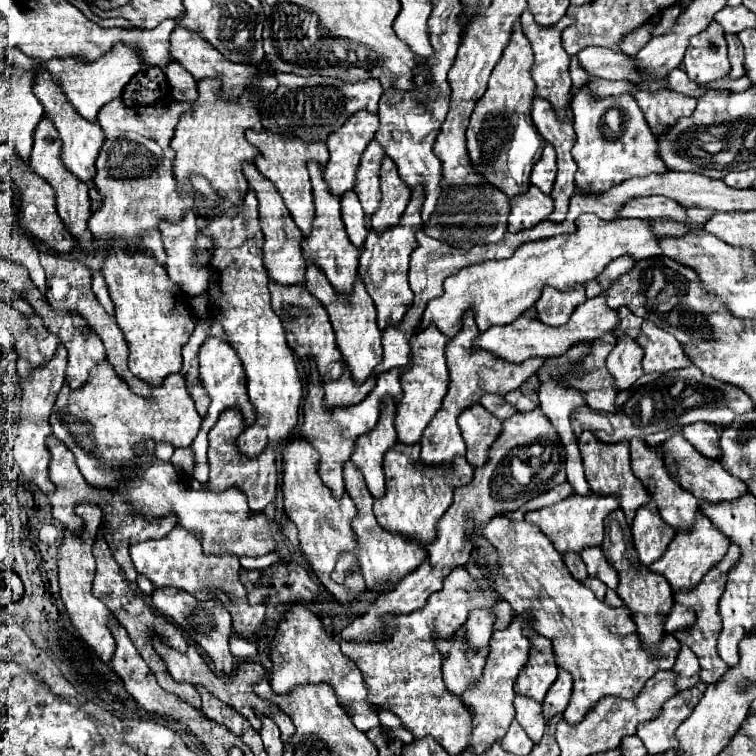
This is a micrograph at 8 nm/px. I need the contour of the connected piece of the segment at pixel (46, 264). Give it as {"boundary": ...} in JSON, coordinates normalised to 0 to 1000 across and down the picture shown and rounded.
{"boundary":[[[56,335],[53,343],[56,343],[56,353],[61,358],[61,396],[63,396],[63,401],[71,409],[79,409],[79,411],[106,414],[119,427],[119,433],[130,440],[130,446],[135,448],[135,454],[140,459],[140,472],[143,472],[146,483],[153,488],[156,499],[161,499],[180,522],[190,522],[190,525],[198,522],[198,509],[185,504],[183,499],[177,499],[169,488],[169,456],[164,451],[164,443],[161,443],[153,422],[143,419],[143,414],[138,411],[132,398],[122,388],[122,361],[119,361],[119,356],[106,345],[85,343],[85,340],[66,337],[66,335]]]}

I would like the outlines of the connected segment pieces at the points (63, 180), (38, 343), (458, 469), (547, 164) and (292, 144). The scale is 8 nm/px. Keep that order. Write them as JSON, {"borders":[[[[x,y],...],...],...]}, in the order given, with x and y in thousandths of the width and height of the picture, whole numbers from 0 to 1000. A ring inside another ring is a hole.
{"borders":[[[[56,155],[56,160],[50,163],[50,168],[45,173],[45,197],[42,197],[42,205],[40,205],[40,221],[42,221],[42,226],[48,226],[53,234],[58,234],[69,245],[69,250],[74,253],[77,284],[82,287],[82,292],[90,300],[90,306],[103,316],[103,321],[106,321],[103,329],[116,335],[119,332],[119,321],[122,321],[122,308],[116,303],[116,290],[119,290],[116,245],[103,239],[103,234],[98,234],[98,229],[85,224],[85,216],[82,216],[79,205],[82,205],[79,179],[74,176],[71,163],[63,160],[61,155]]],[[[11,403],[11,411],[13,411],[13,419],[19,422],[16,443],[21,448],[24,470],[37,475],[42,485],[53,485],[63,480],[63,475],[69,475],[79,454],[77,446],[56,430],[56,422],[48,414],[42,419],[32,419],[29,414],[19,411],[16,403]]],[[[524,586],[508,604],[508,631],[511,631],[511,655],[495,665],[495,681],[508,700],[526,702],[532,708],[556,713],[558,721],[566,721],[577,710],[577,692],[598,668],[601,647],[624,636],[627,618],[619,615],[614,604],[603,604],[601,620],[574,620],[556,610],[556,589]],[[601,626],[608,626],[603,631]]],[[[722,189],[714,213],[712,213],[712,216],[706,218],[706,224],[704,224],[701,242],[709,245],[717,255],[728,258],[730,245],[733,245],[733,237],[735,237],[735,202],[733,202],[730,192]]],[[[347,171],[347,173],[325,173],[325,184],[339,192],[344,197],[344,205],[339,208],[336,218],[344,224],[344,229],[357,237],[365,250],[370,253],[381,279],[386,282],[386,290],[392,292],[392,298],[397,300],[397,306],[402,311],[410,308],[413,300],[413,282],[415,282],[415,263],[413,263],[413,247],[410,247],[410,234],[407,234],[407,224],[405,216],[407,213],[421,213],[421,216],[434,216],[434,197],[426,187],[397,187],[392,181],[370,181],[362,173]]]]}

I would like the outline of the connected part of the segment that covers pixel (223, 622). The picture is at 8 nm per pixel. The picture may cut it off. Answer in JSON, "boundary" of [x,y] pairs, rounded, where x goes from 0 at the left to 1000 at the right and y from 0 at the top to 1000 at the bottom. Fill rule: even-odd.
{"boundary":[[[206,776],[201,782],[201,795],[204,795],[204,803],[214,813],[222,813],[238,832],[243,832],[251,840],[251,845],[259,853],[265,853],[280,869],[283,877],[294,880],[294,888],[299,893],[307,890],[310,866],[302,858],[302,845],[307,840],[307,819],[304,819],[302,806],[296,806],[296,800],[291,795],[286,795],[286,792],[262,795],[251,784],[243,784],[241,779],[233,779],[233,776]],[[283,824],[291,824],[291,829],[283,827]]]}

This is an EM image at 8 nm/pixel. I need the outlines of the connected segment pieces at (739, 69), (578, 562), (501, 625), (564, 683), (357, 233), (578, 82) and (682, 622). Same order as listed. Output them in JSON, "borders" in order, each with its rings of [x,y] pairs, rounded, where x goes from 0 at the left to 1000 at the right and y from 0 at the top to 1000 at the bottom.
{"borders":[[[[960,46],[960,54],[963,54],[963,78],[968,86],[968,94],[963,102],[966,104],[984,102],[984,65],[979,60],[979,52],[976,46]]],[[[749,731],[749,734],[746,734],[746,742],[749,742],[749,750],[751,750],[751,755],[757,758],[757,763],[759,763],[762,769],[772,769],[772,766],[778,763],[778,758],[775,758],[775,753],[772,753],[772,742],[767,739],[767,734],[762,734],[762,731]]],[[[664,792],[653,800],[653,813],[656,813],[656,827],[653,827],[653,835],[659,832],[669,832],[675,827],[675,821],[680,819],[680,808],[677,803]]],[[[741,888],[738,890],[738,898],[730,903],[730,909],[725,911],[720,927],[717,927],[717,943],[720,943],[720,951],[722,956],[746,943],[751,927],[754,927],[754,919],[757,919],[757,896],[751,896],[751,890]]],[[[460,253],[460,258],[452,261],[450,279],[452,279],[452,290],[455,290],[455,298],[458,298],[460,316],[466,319],[466,324],[479,329],[481,319],[484,319],[484,311],[487,311],[487,303],[481,300],[484,287],[481,287],[479,271],[476,271],[468,253]]],[[[757,74],[754,78],[757,79],[754,81],[754,99],[757,104],[755,126],[758,128],[762,119],[767,118],[776,108],[779,99],[763,81],[762,74]]],[[[892,798],[889,806],[881,811],[881,819],[878,819],[878,835],[881,837],[892,837],[897,832],[907,832],[910,827],[918,824],[918,811],[905,806],[905,800],[899,798]]]]}

